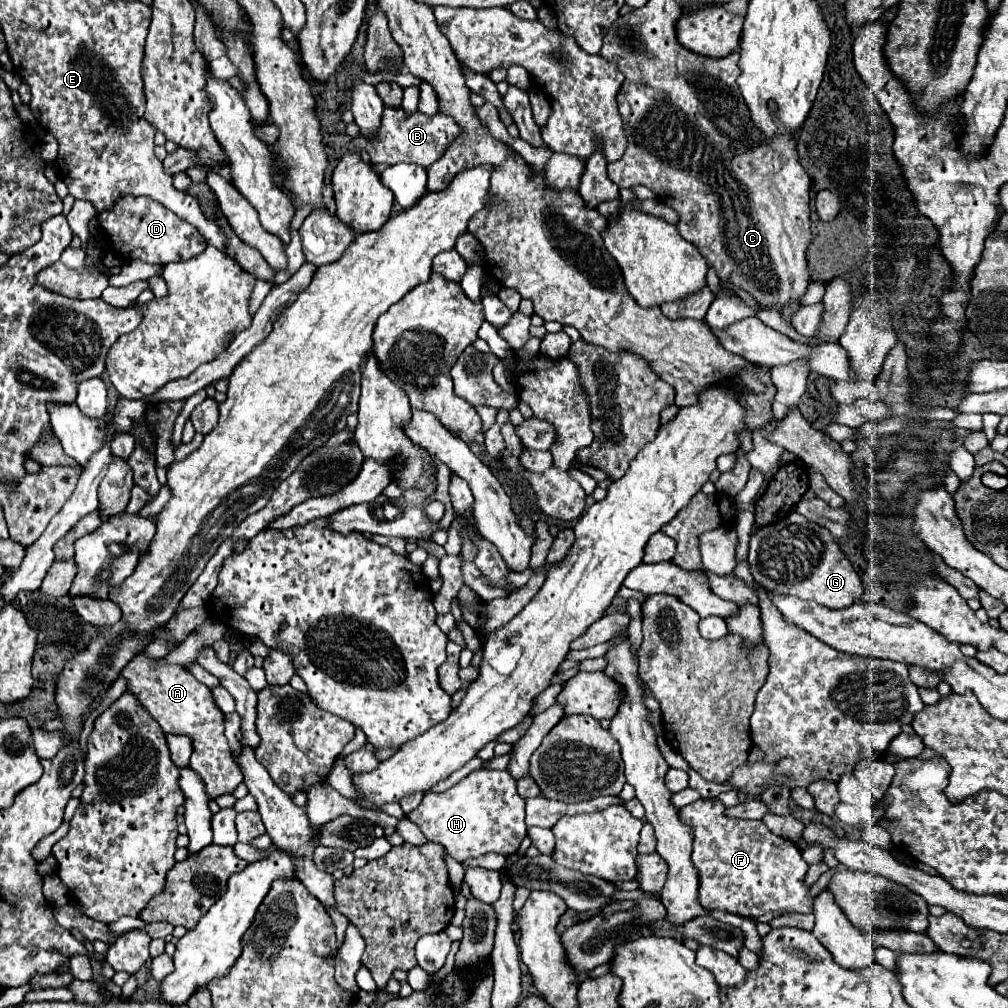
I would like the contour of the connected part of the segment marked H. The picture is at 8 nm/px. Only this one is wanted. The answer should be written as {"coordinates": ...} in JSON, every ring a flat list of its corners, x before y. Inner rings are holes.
{"coordinates":[[473,770,445,792,427,792,421,804,407,814,427,840,447,848,459,862,479,858,487,852,511,856,527,836,525,798,515,788,515,778,507,770]]}

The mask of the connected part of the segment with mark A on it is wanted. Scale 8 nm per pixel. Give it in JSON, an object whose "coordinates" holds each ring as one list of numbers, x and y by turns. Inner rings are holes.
{"coordinates":[[143,654,135,656,121,672,129,690,139,698,145,710,159,722,165,734,185,734,193,740,191,768,203,778,209,798,231,794,243,780,239,766,231,758,229,742,223,734,223,712,217,708,211,690,191,676,183,666,151,662],[165,668,165,670,163,670]]}

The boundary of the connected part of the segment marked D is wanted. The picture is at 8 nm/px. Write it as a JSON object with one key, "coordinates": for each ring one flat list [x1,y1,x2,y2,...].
{"coordinates":[[121,196,113,208,97,214,97,222,109,248,121,258,141,258,149,264,169,264,189,260,207,246,195,226,183,222,163,204,147,196]]}

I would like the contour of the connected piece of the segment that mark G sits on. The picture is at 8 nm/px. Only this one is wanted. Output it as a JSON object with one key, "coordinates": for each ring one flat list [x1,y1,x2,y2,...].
{"coordinates":[[795,510,773,524,753,530,749,566,753,578,777,596,793,594,801,600,815,600,833,610,851,606,863,596,863,582,833,540,831,532,809,522]]}

